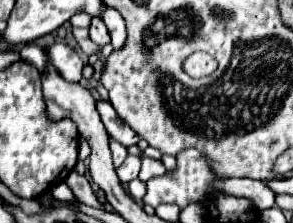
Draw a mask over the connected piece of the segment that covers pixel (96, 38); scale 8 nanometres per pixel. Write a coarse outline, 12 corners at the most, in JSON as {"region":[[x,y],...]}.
{"region":[[93,18],[89,34],[99,46],[111,42],[101,18]]}

